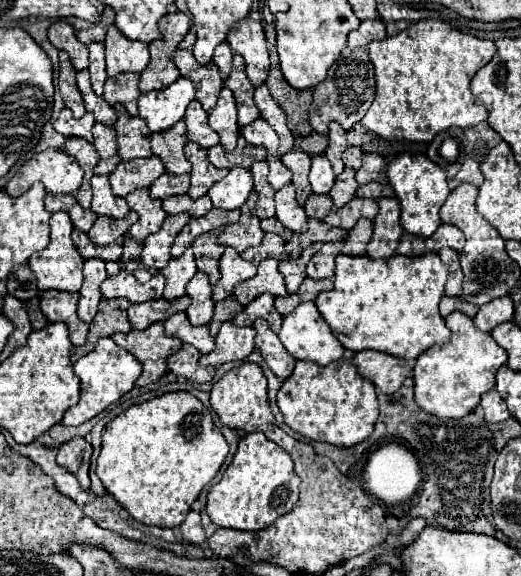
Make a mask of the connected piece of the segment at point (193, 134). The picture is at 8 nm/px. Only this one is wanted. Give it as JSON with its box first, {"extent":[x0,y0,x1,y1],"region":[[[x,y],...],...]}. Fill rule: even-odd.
{"extent":[184,99,220,149],"region":[[[194,99],[188,105],[184,121],[188,125],[188,141],[198,143],[204,149],[220,143],[220,137],[218,137],[216,131],[210,129],[210,125],[208,125],[208,113],[202,109],[202,105],[200,105],[198,99]]]}

